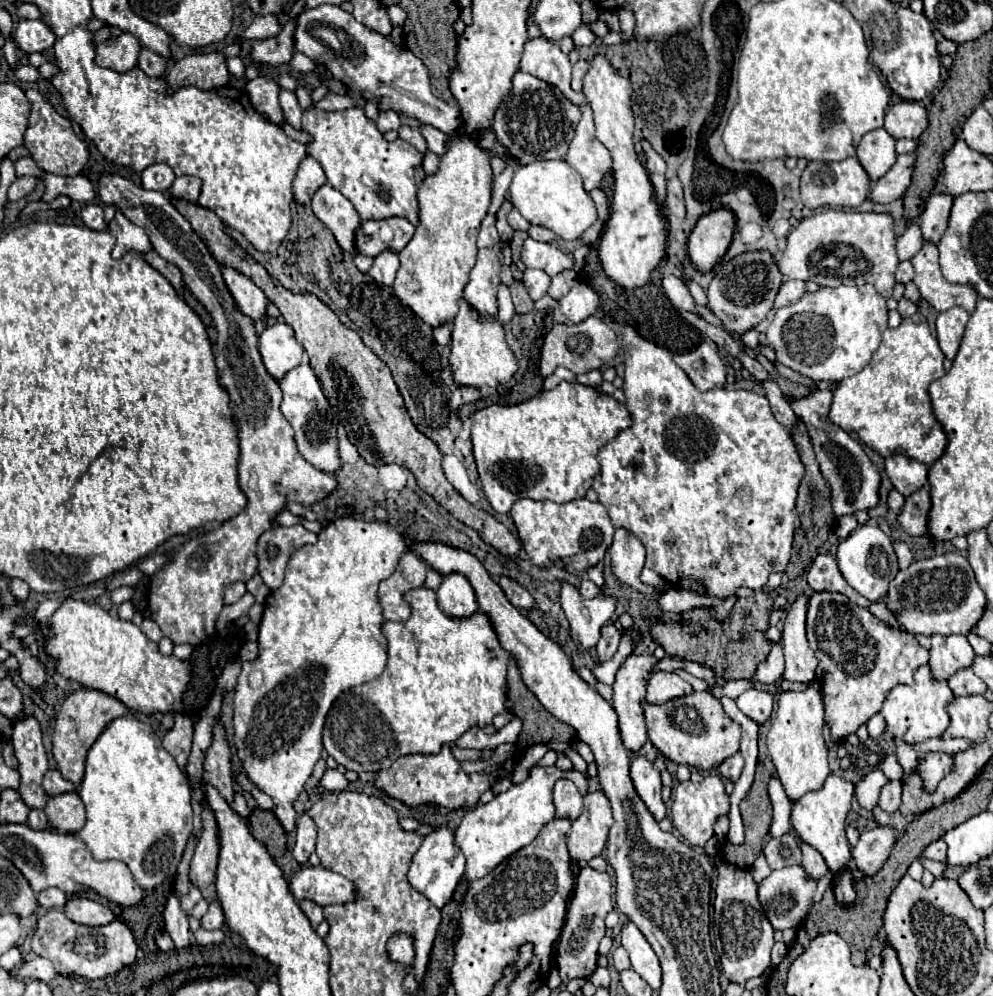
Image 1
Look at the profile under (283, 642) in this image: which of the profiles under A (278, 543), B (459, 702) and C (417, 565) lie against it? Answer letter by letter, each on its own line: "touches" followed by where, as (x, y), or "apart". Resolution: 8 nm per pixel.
A: touches (290, 558)
B: touches (358, 684)
C: touches (384, 580)

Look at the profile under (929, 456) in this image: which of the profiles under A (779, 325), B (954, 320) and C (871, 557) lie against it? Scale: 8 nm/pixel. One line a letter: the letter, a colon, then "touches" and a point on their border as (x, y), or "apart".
A: touches (869, 359)
B: touches (938, 342)
C: apart

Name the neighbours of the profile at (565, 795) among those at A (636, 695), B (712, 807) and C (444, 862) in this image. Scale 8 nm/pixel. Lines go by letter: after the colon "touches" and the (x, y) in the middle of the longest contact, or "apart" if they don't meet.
A: apart
B: apart
C: apart

